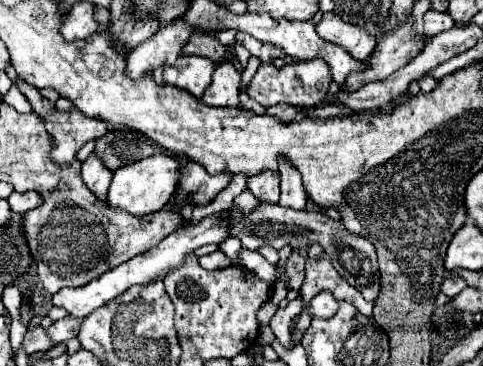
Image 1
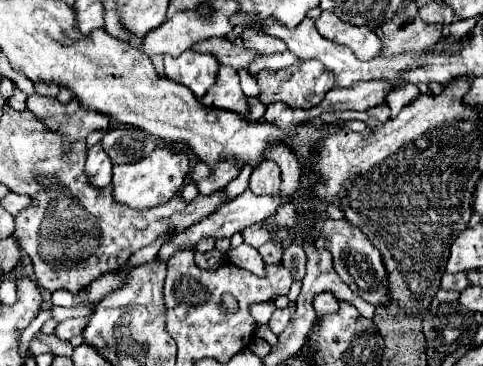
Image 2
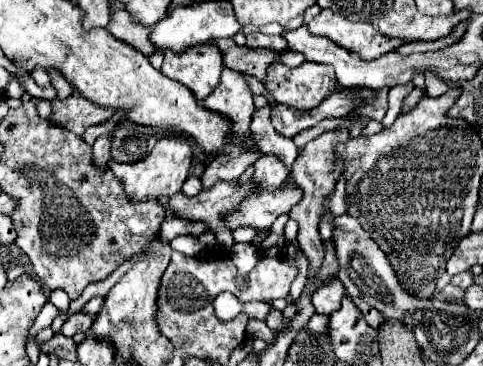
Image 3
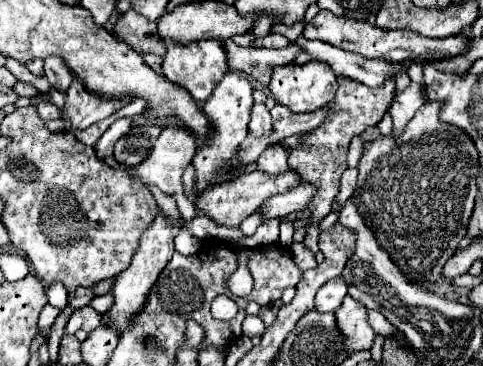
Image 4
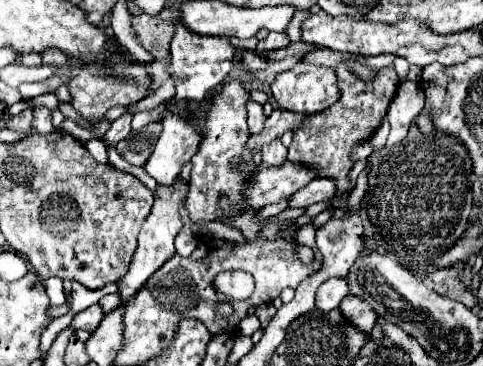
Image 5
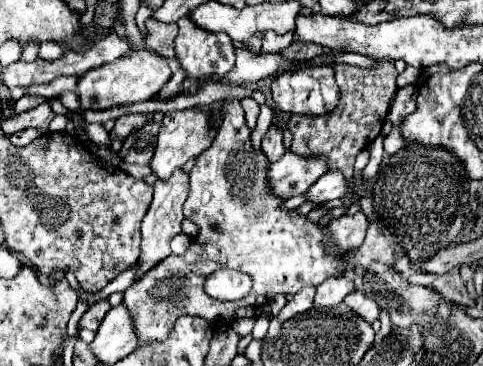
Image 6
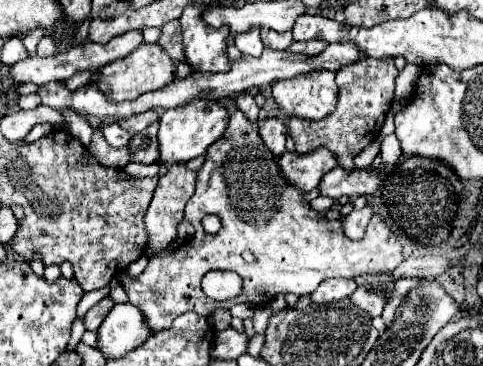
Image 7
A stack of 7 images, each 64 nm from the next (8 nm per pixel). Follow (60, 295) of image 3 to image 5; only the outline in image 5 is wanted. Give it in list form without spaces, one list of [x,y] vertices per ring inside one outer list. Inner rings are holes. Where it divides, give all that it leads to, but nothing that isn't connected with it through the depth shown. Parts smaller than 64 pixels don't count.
[[[48,278],[48,280],[44,280],[44,286],[46,286],[46,294],[48,294],[52,306],[60,306],[66,302],[64,286],[62,286],[60,278]]]

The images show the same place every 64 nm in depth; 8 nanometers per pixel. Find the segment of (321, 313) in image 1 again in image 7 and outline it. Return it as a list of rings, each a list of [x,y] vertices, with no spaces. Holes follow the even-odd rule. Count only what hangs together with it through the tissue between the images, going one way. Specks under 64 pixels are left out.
[[[330,278],[324,280],[318,290],[312,294],[314,304],[332,304],[348,298],[356,290],[356,282],[352,278]]]

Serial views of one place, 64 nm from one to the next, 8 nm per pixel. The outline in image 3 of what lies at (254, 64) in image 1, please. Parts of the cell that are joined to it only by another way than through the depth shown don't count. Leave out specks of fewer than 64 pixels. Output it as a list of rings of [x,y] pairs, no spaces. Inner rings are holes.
[[[287,50],[281,53],[281,56],[278,56],[275,63],[282,63],[290,68],[294,68],[300,66],[305,61],[302,54]]]

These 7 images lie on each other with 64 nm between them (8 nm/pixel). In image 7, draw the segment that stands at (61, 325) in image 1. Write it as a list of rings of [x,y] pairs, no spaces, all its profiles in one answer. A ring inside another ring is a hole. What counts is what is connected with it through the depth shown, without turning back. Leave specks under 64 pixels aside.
[[[102,298],[96,306],[92,306],[88,310],[88,314],[84,316],[84,320],[82,320],[84,326],[86,326],[86,330],[98,330],[100,322],[104,320],[104,316],[110,312],[112,306],[114,306],[114,302],[110,298]]]

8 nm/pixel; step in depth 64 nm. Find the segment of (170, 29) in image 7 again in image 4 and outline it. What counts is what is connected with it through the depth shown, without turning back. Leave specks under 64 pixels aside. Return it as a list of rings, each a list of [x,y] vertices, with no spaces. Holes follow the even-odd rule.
[[[134,10],[122,12],[114,24],[114,34],[142,54],[158,54],[164,56],[166,44],[156,40],[156,22],[144,20],[144,16]]]

